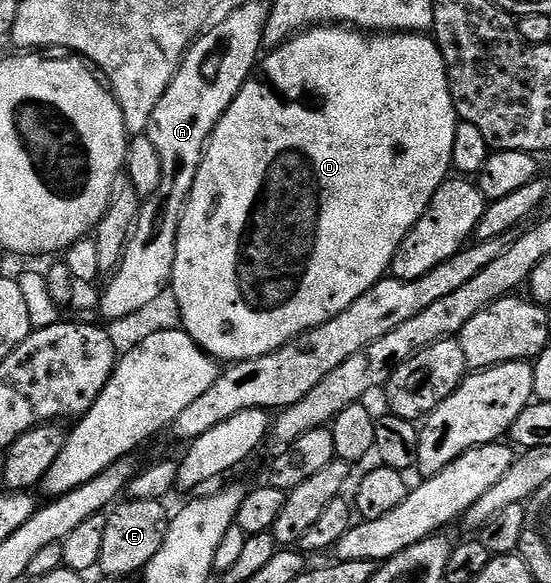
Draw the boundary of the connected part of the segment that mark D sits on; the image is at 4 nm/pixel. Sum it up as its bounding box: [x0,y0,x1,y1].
[170,24,458,364]

